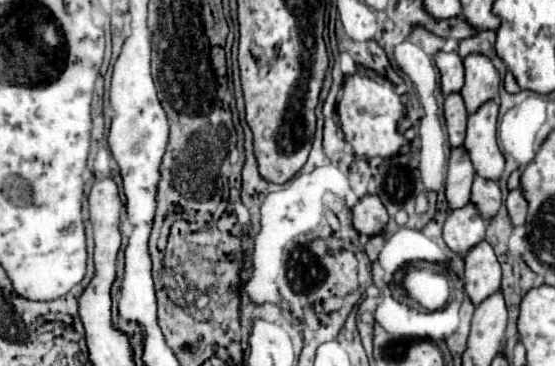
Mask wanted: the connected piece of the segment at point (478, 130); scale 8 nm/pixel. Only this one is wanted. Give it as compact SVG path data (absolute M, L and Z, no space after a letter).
M490 99L468 117L464 147L476 167L476 173L484 175L486 179L500 179L504 171L504 155L496 141L498 111L500 105Z

